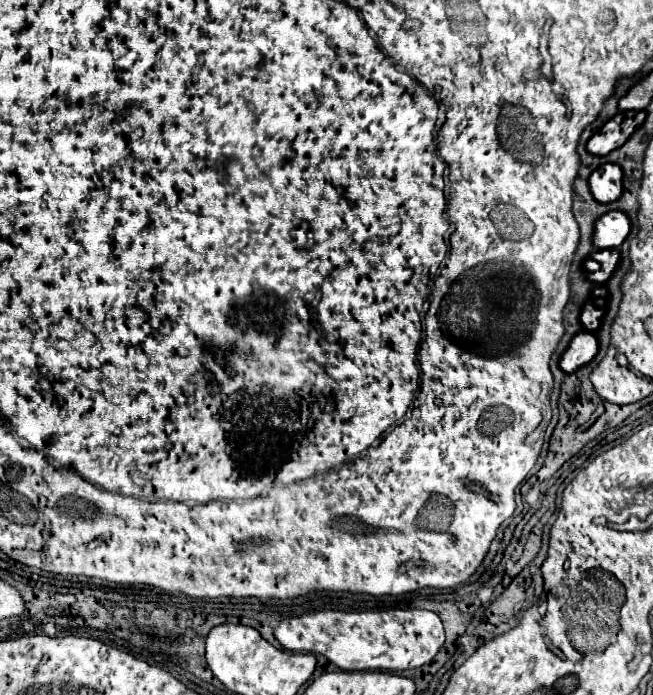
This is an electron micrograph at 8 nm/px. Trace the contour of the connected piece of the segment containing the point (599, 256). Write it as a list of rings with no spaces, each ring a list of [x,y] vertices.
[[[598,250],[590,258],[592,259],[584,262],[584,270],[586,270],[586,278],[590,278],[590,282],[594,284],[608,282],[608,278],[614,274],[616,266],[620,264],[618,250]]]

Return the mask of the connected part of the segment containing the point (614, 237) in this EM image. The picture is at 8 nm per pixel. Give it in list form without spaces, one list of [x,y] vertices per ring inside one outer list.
[[[612,210],[598,218],[594,226],[594,246],[596,248],[618,248],[630,234],[630,216],[622,210]]]

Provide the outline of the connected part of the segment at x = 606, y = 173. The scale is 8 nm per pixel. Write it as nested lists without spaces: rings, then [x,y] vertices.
[[[602,164],[590,176],[590,190],[602,204],[614,202],[622,194],[622,168],[618,164]]]

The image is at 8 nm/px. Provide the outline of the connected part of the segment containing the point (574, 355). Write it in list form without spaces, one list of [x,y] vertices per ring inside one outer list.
[[[580,332],[570,342],[568,350],[560,360],[560,368],[564,372],[574,372],[580,366],[588,364],[598,354],[598,338],[592,332]]]

